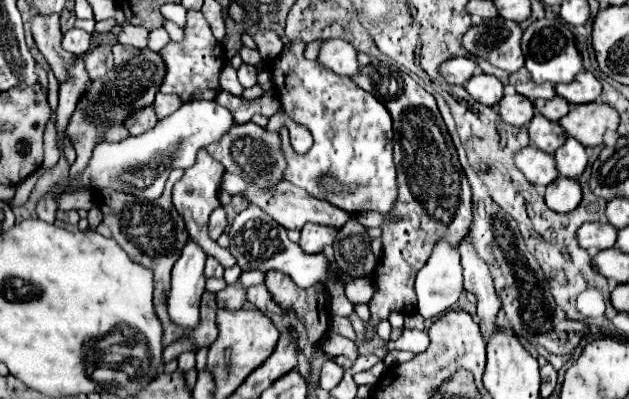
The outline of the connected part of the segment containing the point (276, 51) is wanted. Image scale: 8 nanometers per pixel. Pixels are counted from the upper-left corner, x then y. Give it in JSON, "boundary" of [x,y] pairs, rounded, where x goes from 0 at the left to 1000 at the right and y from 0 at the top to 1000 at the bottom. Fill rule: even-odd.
{"boundary":[[[410,78],[404,88],[404,103],[410,113],[410,128],[413,128],[413,143],[420,153],[429,153],[429,148],[439,148],[445,133],[448,133],[448,98],[436,83],[436,78]]]}

